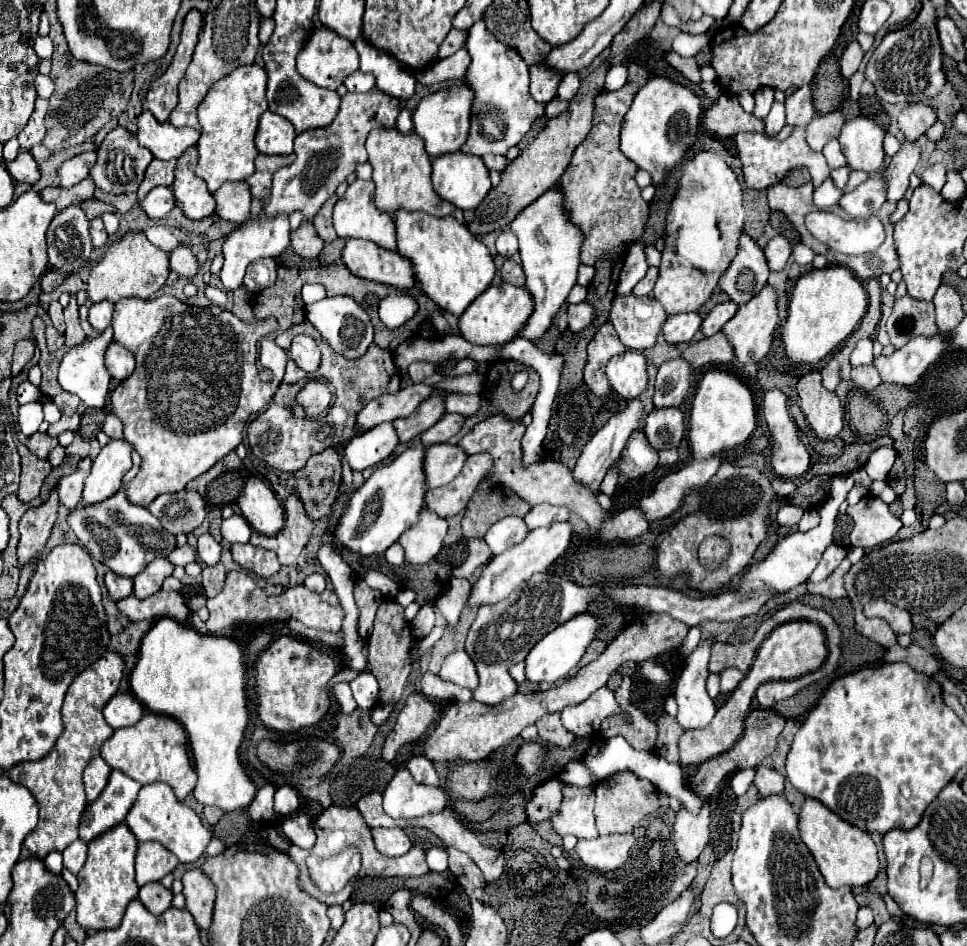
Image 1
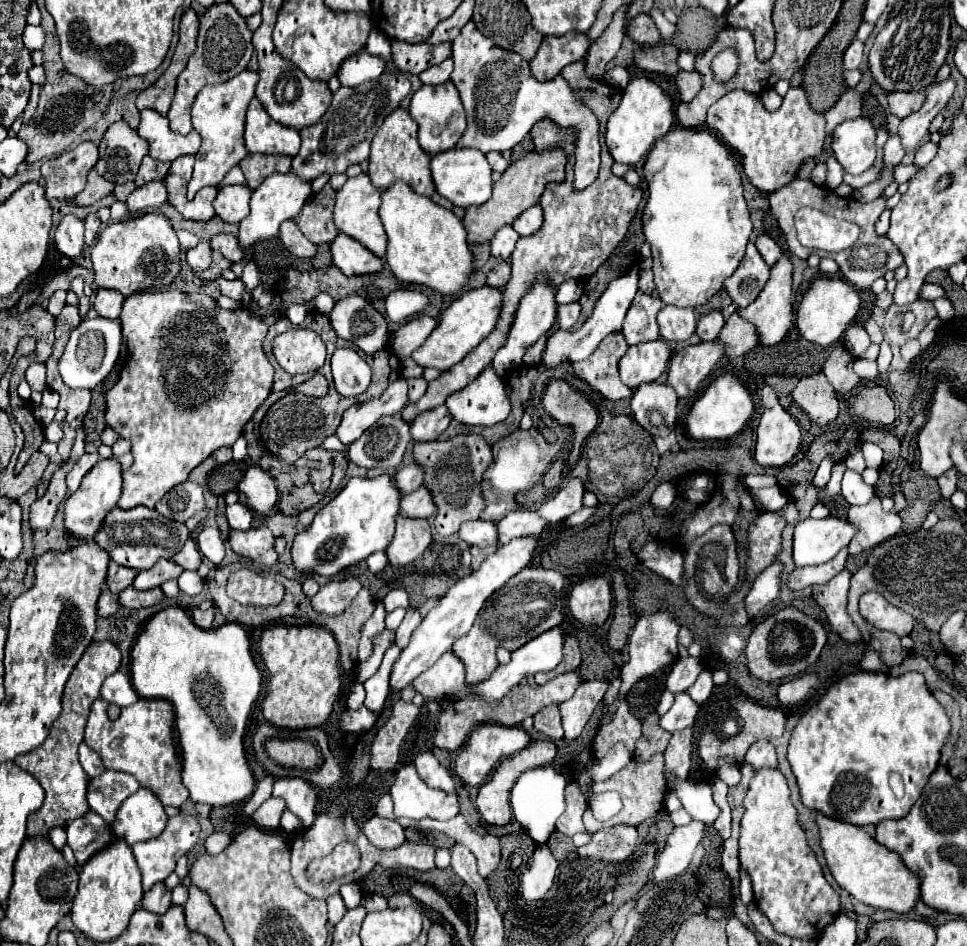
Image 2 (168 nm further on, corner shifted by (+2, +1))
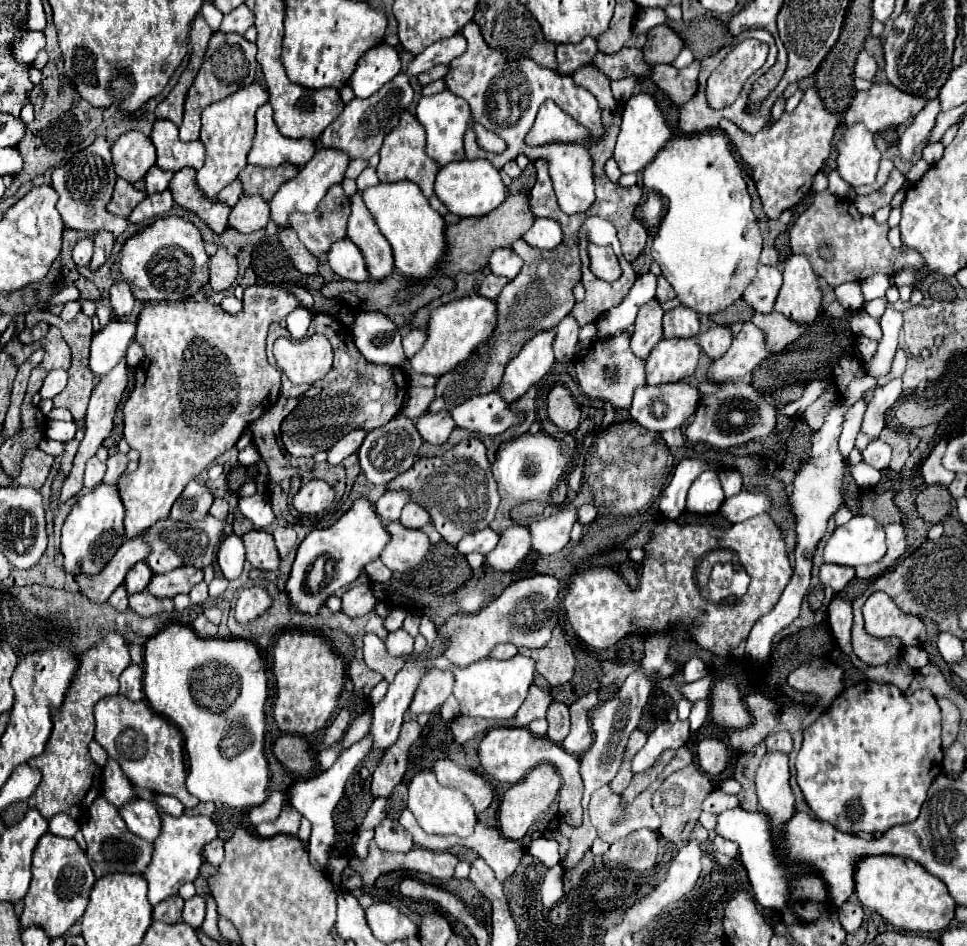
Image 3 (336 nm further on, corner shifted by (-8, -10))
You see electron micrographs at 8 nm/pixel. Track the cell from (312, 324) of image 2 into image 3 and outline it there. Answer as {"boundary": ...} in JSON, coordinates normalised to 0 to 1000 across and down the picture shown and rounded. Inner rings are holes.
{"boundary":[[[327,331],[323,335],[321,352],[333,352],[339,356],[345,369],[345,388],[337,401],[329,403],[333,415],[323,422],[312,422],[292,447],[292,468],[302,483],[325,483],[327,477],[339,477],[350,464],[370,451],[378,456],[395,451],[414,437],[422,415],[422,399],[416,388],[381,384],[368,369],[362,348],[356,346],[347,335]]]}

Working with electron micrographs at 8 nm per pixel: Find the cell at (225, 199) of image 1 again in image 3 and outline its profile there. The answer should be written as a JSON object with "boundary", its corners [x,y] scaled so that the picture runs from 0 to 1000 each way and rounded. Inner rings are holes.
{"boundary":[[[252,206],[238,223],[238,238],[248,246],[273,242],[277,236],[279,219],[269,206]]]}

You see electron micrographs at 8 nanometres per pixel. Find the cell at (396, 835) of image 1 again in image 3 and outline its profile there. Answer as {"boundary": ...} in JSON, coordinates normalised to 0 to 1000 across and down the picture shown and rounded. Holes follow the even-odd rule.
{"boundary":[[[397,866],[389,874],[387,889],[395,900],[401,900],[401,902],[418,902],[428,895],[426,883],[407,866]]]}

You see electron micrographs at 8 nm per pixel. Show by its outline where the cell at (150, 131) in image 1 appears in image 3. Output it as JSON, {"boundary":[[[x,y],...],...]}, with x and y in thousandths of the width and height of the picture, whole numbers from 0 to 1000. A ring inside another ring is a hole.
{"boundary":[[[174,126],[159,128],[155,147],[163,160],[161,174],[170,181],[186,181],[190,177],[207,179],[211,174],[211,166],[213,166],[211,151],[209,149],[190,151],[184,145],[184,134]]]}

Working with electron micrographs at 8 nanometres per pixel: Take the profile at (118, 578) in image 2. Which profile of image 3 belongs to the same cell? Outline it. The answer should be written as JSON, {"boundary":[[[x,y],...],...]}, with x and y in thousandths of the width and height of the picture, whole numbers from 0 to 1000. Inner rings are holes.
{"boundary":[[[141,595],[141,599],[137,599],[137,604],[132,604],[130,612],[128,612],[128,621],[132,625],[132,629],[139,629],[139,627],[145,627],[151,623],[151,618],[155,616],[157,612],[157,604],[153,601],[151,595]]]}

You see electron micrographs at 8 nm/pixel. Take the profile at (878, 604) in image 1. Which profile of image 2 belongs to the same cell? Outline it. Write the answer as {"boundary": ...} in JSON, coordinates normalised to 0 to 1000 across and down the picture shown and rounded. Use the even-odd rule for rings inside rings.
{"boundary":[[[896,626],[889,632],[889,649],[902,662],[920,666],[929,672],[939,672],[946,661],[946,654],[941,649],[916,636],[916,632],[908,626]]]}

